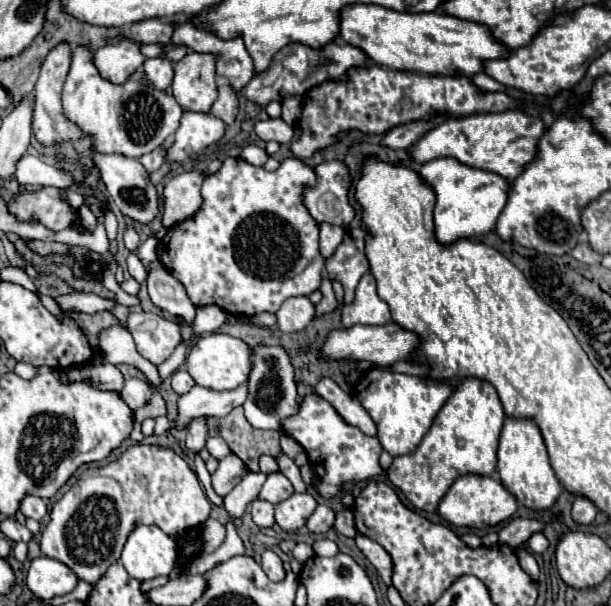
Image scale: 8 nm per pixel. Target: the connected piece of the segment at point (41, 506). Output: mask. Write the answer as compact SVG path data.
M24 496L22 502L20 502L20 512L26 516L26 518L34 518L34 520L42 520L44 514L48 512L46 504L42 498L38 496Z

